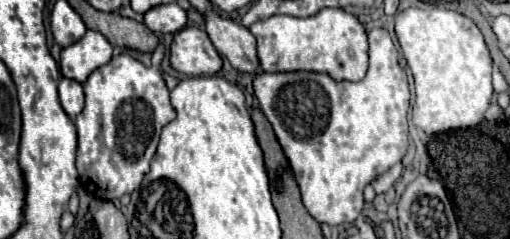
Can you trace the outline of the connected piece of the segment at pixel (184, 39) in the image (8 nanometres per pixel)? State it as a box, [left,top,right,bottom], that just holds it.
[171,26,223,76]

